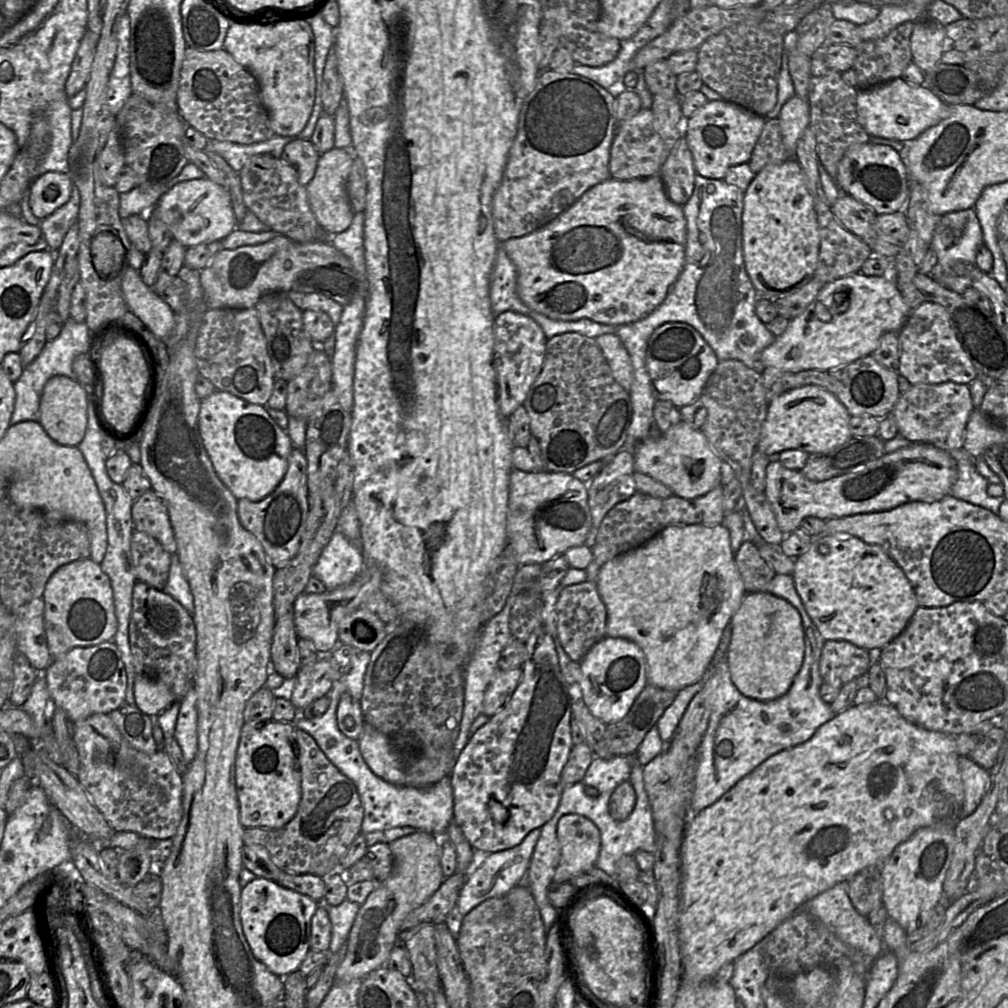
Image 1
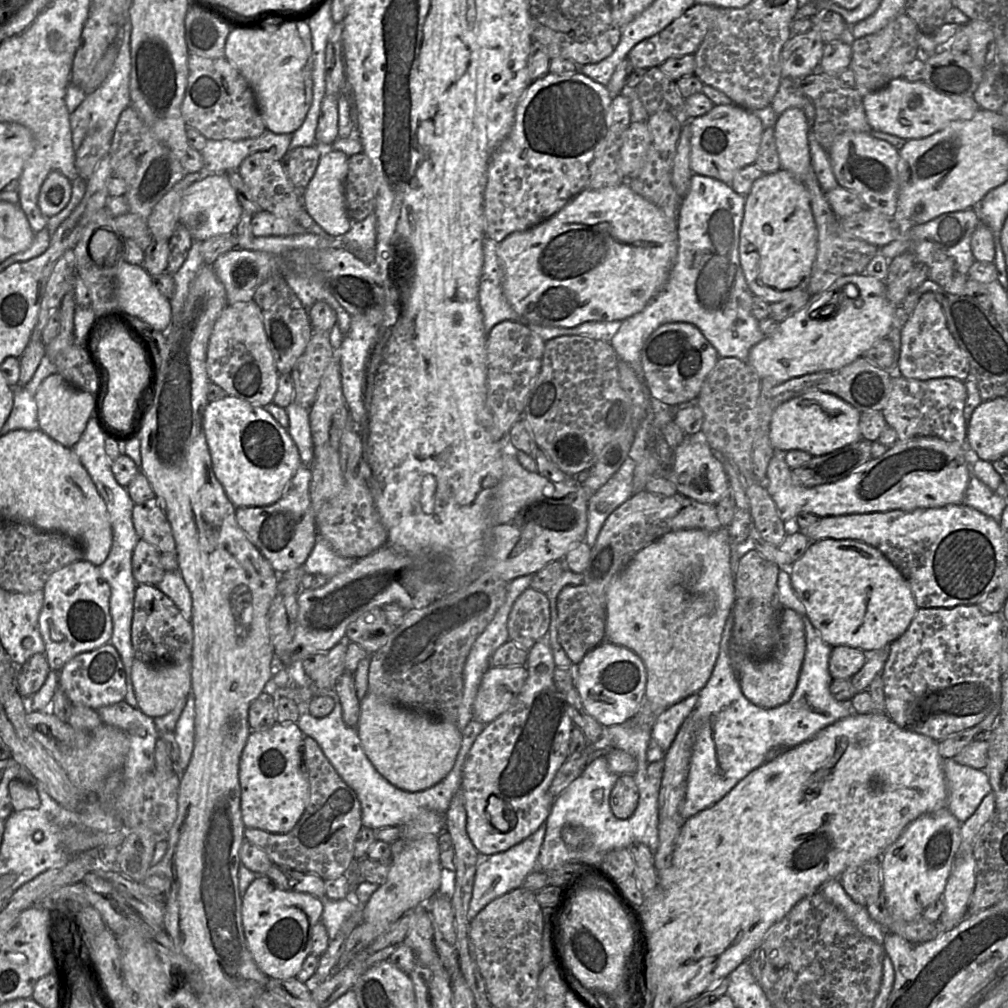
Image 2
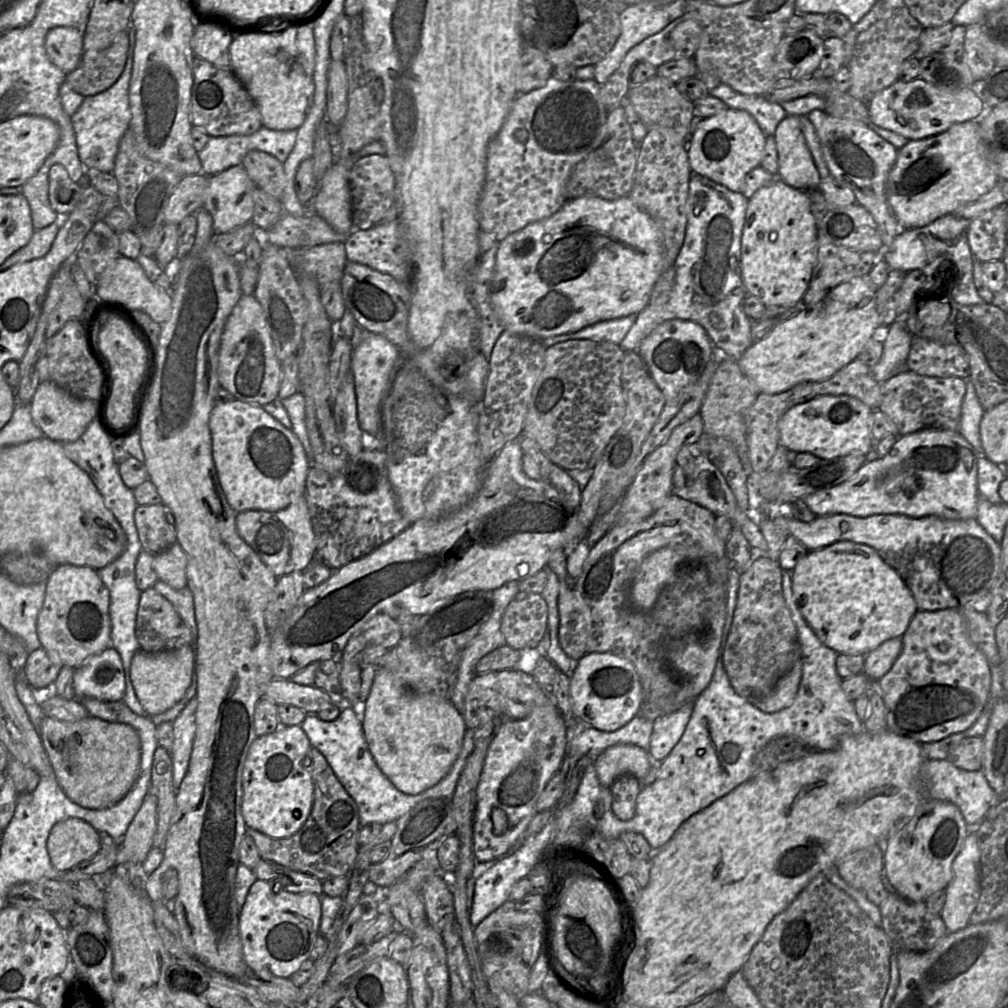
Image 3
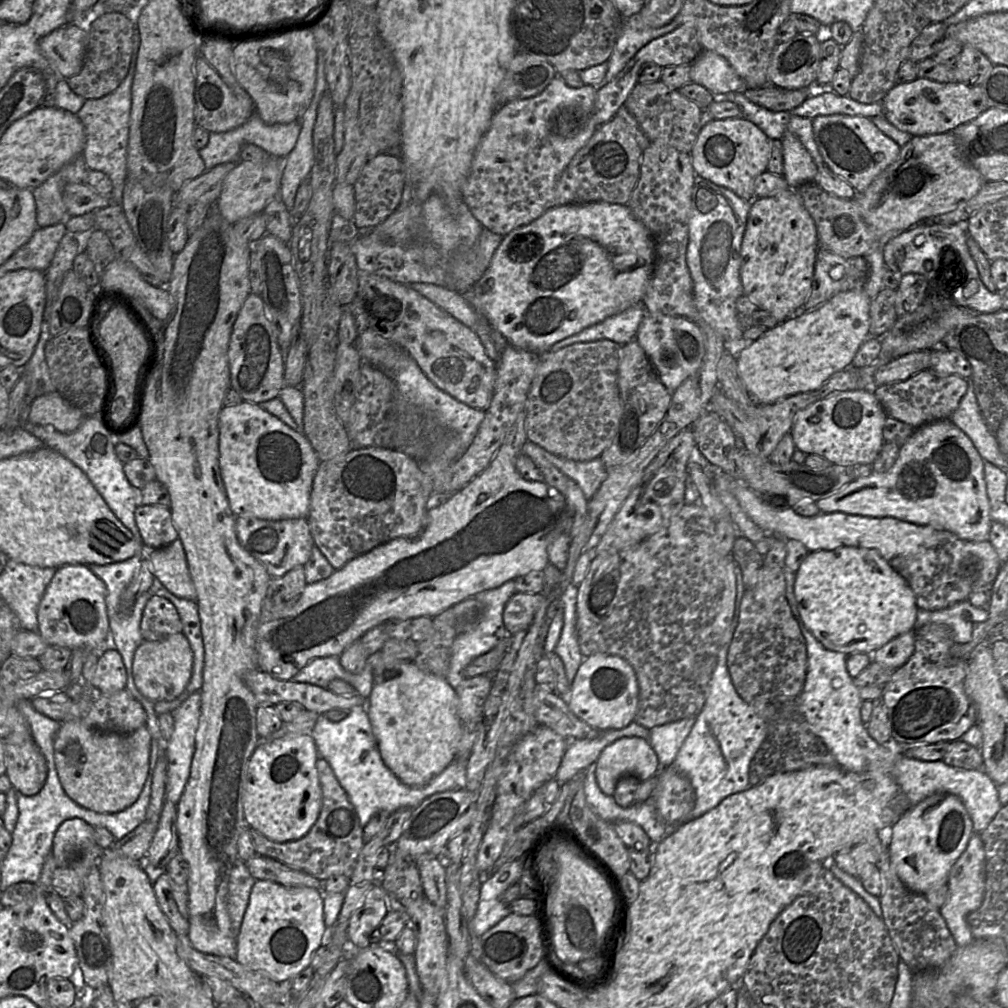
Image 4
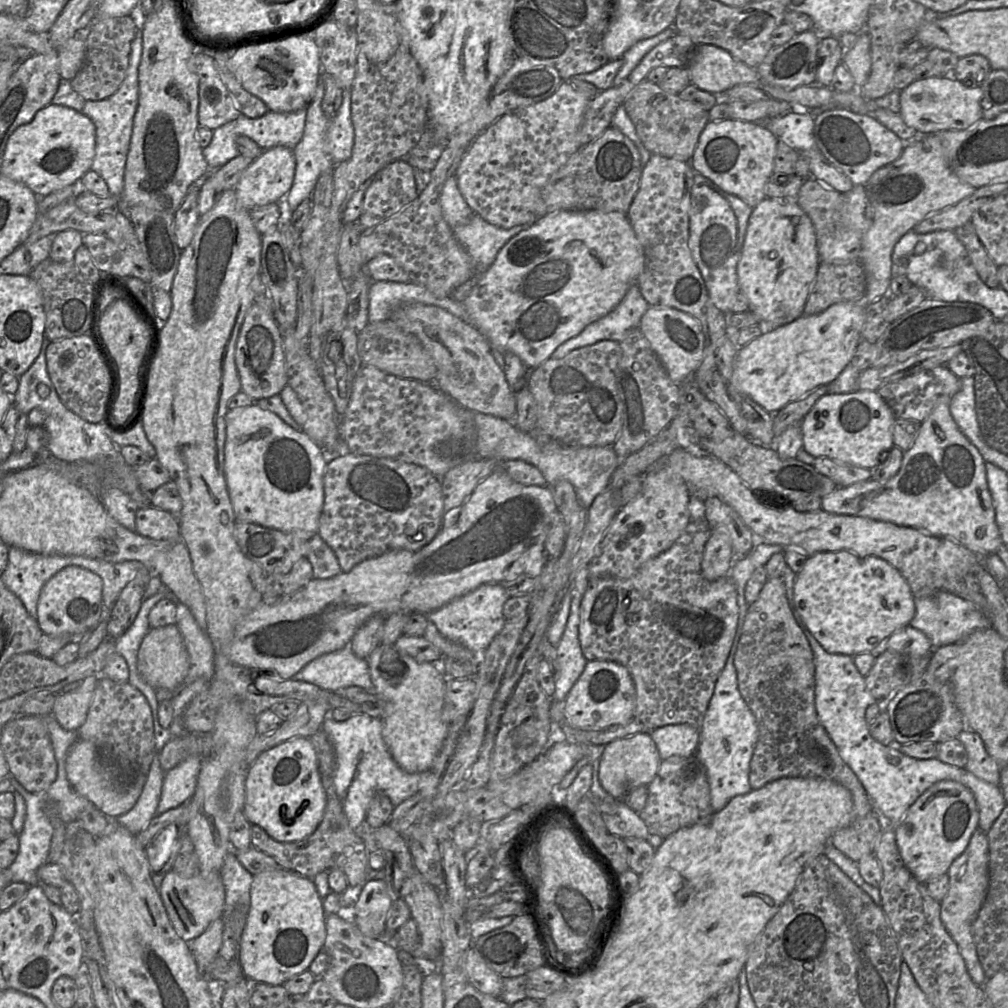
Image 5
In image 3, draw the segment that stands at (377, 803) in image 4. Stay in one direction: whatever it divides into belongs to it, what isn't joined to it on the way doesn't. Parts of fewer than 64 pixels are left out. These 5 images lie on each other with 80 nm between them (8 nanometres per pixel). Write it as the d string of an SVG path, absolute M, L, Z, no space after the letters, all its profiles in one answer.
M340 705L340 710L340 715L334 721L322 721L316 714L306 714L301 728L311 746L325 757L340 783L356 802L361 827L372 822L381 825L396 822L419 802L428 798L452 798L460 773L474 748L474 729L465 730L461 750L447 775L431 788L411 795L395 788L377 766L364 737L362 721L354 708Z

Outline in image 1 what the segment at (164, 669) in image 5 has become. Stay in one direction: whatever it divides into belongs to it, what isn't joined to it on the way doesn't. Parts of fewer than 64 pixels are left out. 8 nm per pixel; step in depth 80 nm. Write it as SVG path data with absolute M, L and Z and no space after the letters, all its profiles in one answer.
M135 674L133 686L136 706L148 716L158 716L175 702L169 687L153 677Z

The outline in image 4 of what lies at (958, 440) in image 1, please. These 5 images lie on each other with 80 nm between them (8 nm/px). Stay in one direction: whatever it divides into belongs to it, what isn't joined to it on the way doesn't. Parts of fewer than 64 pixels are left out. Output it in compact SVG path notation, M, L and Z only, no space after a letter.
M924 370L906 380L877 387L874 395L885 410L887 417L918 429L935 421L950 419L966 391L966 379L955 374L940 375L931 370Z

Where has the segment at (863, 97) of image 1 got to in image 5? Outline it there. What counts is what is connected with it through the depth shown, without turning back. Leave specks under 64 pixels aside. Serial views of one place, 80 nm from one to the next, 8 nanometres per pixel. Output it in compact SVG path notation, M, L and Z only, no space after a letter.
M938 76L915 80L900 91L899 115L906 125L914 128L919 135L927 135L946 130L965 130L983 118L983 110L981 107L982 98L983 90L980 85L968 87L952 76Z

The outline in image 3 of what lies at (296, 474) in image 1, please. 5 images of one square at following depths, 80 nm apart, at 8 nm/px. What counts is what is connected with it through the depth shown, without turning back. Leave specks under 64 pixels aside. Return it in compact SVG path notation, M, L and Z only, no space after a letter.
M305 494L294 499L285 509L276 512L263 510L239 512L236 515L236 528L241 538L277 578L294 571L303 572L315 559L316 536Z

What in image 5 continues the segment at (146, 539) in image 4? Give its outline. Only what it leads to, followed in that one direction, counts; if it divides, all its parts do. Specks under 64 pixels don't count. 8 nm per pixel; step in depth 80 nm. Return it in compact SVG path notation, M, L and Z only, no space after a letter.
M152 506L137 510L136 532L157 541L180 540L178 519L171 513Z

